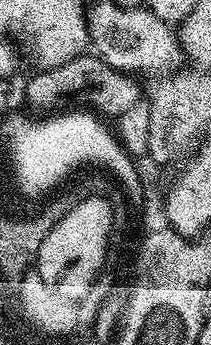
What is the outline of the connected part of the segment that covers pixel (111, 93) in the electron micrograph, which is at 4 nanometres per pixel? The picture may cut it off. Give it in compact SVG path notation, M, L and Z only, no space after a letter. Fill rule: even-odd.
M93 52L80 54L75 60L67 60L67 64L46 70L38 69L33 73L37 74L31 75L26 84L25 98L35 109L43 110L37 112L64 112L70 108L84 108L95 115L116 120L123 116L123 112L128 112L130 108L135 108L135 104L143 101L141 86L133 79L136 77L111 68Z

